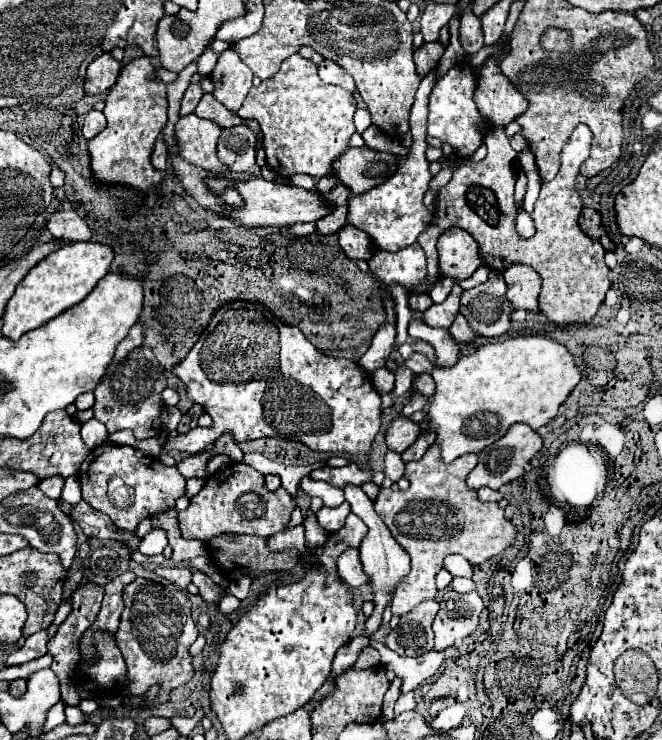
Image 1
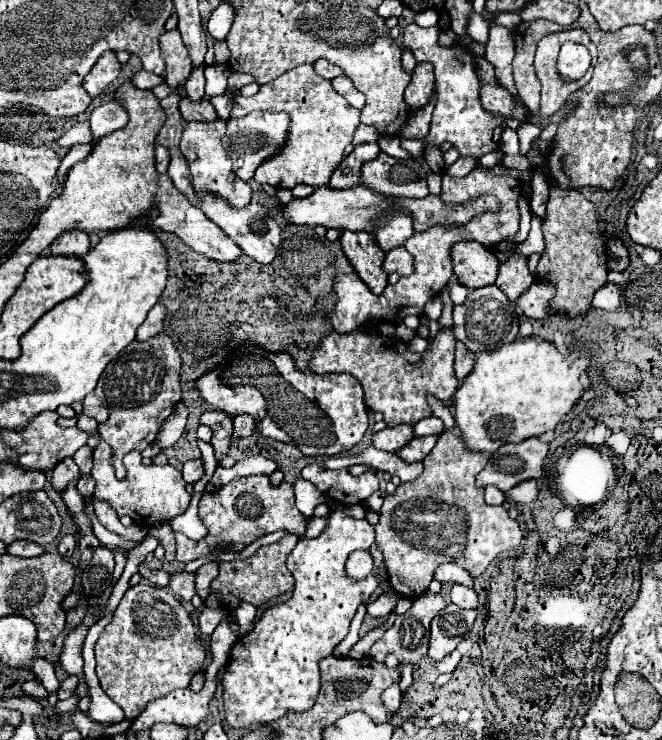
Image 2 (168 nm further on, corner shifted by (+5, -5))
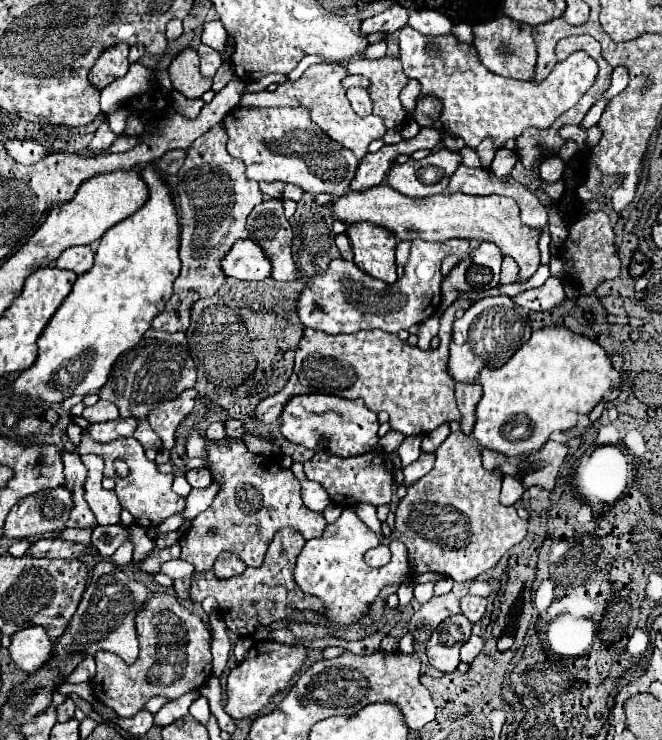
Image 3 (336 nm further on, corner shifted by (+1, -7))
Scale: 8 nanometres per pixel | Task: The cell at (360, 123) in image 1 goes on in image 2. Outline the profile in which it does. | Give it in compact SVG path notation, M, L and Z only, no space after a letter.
M360 124L360 128L356 128L356 132L354 132L354 144L362 144L362 142L376 142L378 138L380 138L380 134L378 134L374 128L364 126L364 124Z

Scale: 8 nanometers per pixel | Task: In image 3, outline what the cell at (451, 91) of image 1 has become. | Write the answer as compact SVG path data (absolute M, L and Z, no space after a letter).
M410 26L400 30L398 58L404 74L420 82L420 96L434 96L442 102L440 122L444 132L462 138L470 148L476 148L486 136L492 136L494 144L502 148L506 140L518 138L526 128L548 130L560 114L578 104L598 74L598 64L588 54L574 52L558 62L542 82L502 78L480 62L474 44L460 42L452 34L424 36Z

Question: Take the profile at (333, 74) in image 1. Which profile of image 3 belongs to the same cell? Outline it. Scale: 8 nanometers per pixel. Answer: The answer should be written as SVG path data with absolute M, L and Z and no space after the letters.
M348 88L348 100L358 116L372 114L372 100L364 88Z

